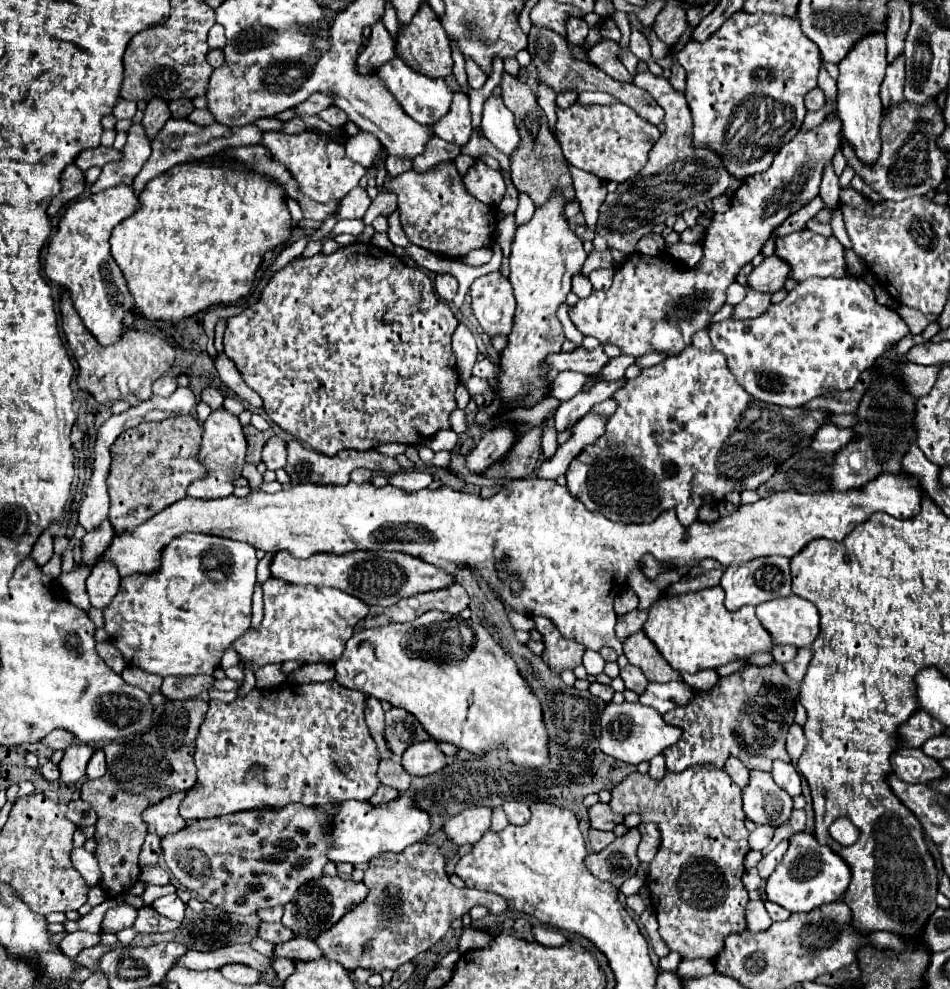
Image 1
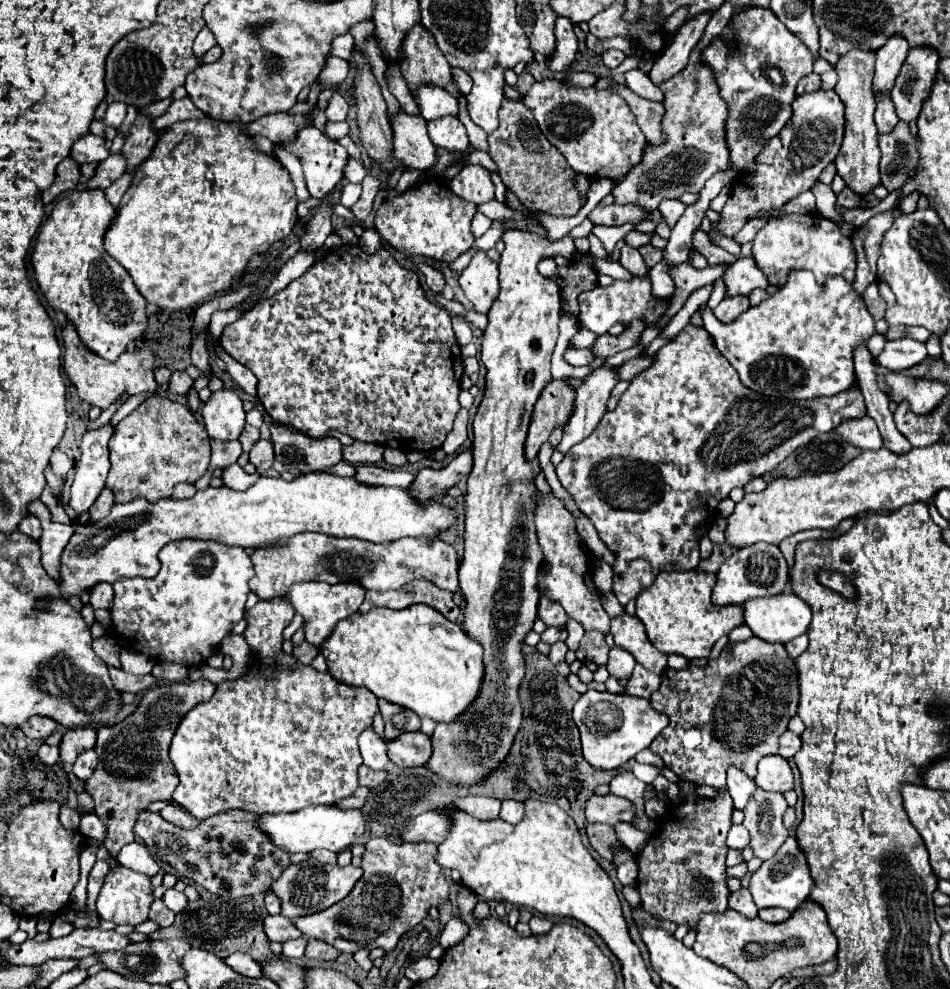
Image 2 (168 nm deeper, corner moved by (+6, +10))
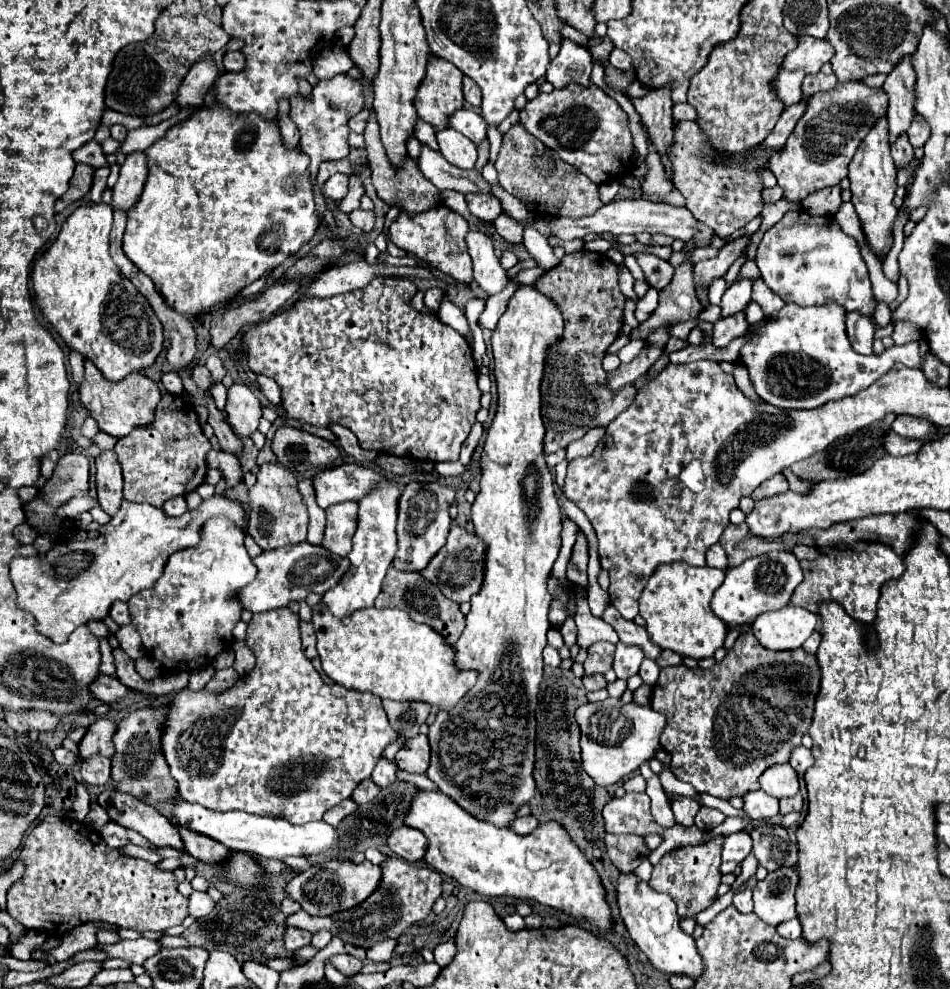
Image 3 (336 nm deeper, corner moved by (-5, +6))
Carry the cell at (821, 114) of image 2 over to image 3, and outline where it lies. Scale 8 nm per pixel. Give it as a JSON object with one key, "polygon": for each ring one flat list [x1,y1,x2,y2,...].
{"polygon":[[839,84,839,88,829,92,809,96,805,114,799,118,787,144,769,158,769,168,777,170,777,186,783,188,783,198,789,202,801,202,821,188,839,184,847,176,847,166,857,146,885,110,885,92,863,84]]}

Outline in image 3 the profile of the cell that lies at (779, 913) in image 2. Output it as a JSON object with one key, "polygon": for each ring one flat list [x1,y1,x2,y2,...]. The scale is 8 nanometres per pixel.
{"polygon":[[793,918,793,920,789,920,789,922,781,922,779,926,777,926,777,932,783,936,783,938,799,938,801,936,801,922,799,922,799,918]]}

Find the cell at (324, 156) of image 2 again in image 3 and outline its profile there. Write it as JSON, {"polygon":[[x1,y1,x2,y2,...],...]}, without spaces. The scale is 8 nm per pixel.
{"polygon":[[333,174,323,184,323,194,331,202,339,202,341,196,347,194,347,176,345,174]]}

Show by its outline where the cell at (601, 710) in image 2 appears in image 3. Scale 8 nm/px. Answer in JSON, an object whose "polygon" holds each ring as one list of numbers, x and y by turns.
{"polygon":[[617,698,587,702,575,712,575,718,581,726,583,768,593,776,597,786,613,786,649,760,659,750,659,738,667,726,665,714,651,706,639,706,635,702,623,704]]}

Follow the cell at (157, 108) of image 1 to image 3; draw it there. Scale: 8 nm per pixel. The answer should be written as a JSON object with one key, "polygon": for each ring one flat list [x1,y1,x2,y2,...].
{"polygon":[[131,152,119,172,119,180,113,186,113,208,129,210,135,200,139,198,143,184,147,180,147,154,145,152]]}

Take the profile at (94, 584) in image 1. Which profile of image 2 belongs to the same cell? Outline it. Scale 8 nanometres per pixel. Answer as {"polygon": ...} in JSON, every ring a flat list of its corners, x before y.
{"polygon":[[102,582,102,584,98,584,98,586,94,586,94,588,90,590,90,604,92,604,94,610,98,610,98,608,110,610,112,598,114,598,114,590,112,590,112,586,106,584,106,582]]}

